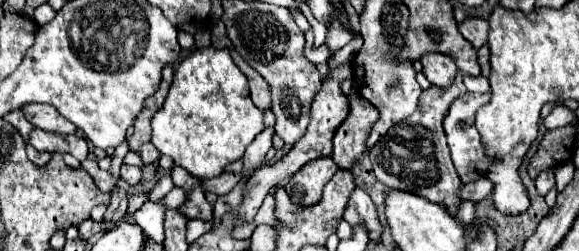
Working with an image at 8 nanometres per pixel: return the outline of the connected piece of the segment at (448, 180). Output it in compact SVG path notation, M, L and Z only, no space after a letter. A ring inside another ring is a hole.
M458 70L452 86L430 86L428 90L424 90L420 94L418 110L410 118L390 128L386 138L382 138L382 142L378 142L370 150L372 170L382 184L386 184L388 188L398 188L430 198L432 202L446 206L452 216L458 214L458 208L462 204L462 198L458 198L458 186L462 186L462 180L458 178L454 164L450 162L450 150L446 144L442 118L446 118L450 102L454 102L454 98L460 98L466 92L462 76L462 70Z

